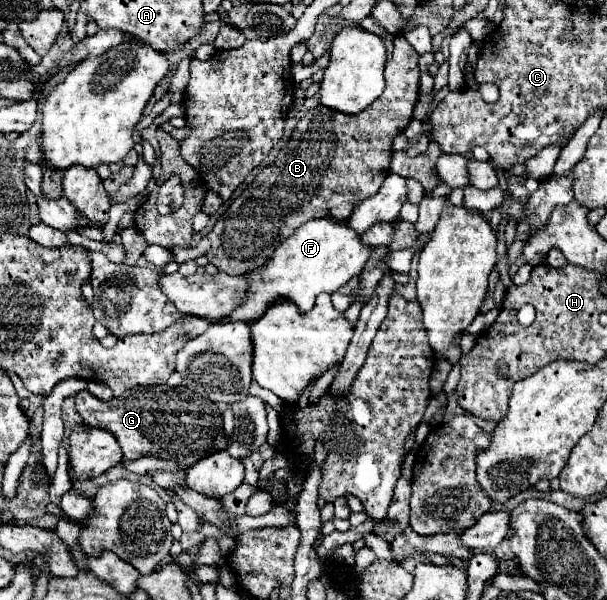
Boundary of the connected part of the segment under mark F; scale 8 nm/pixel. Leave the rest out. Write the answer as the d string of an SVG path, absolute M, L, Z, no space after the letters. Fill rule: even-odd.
M331 218L309 220L307 224L297 228L291 238L277 246L267 266L245 274L249 300L245 300L243 306L237 306L237 310L233 310L233 314L229 314L229 318L223 318L221 322L253 322L261 318L261 314L265 314L265 310L273 306L273 302L279 300L293 302L299 314L305 314L315 306L315 298L321 292L333 294L353 276L359 276L371 252L373 248L361 244L361 236L353 232L347 222L333 222Z

